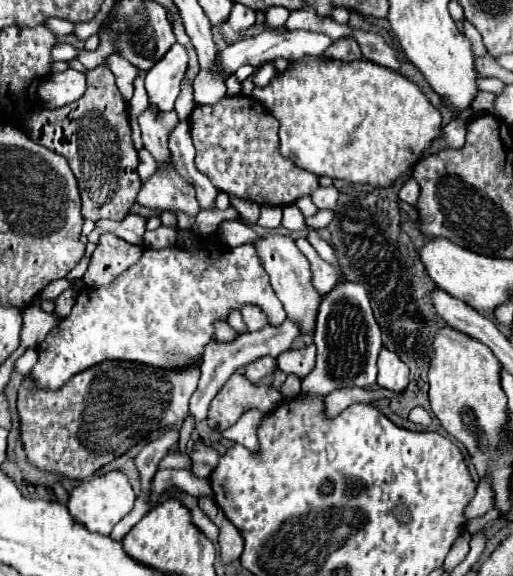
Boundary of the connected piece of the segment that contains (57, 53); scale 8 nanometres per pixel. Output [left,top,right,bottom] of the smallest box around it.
[53,44,79,62]

